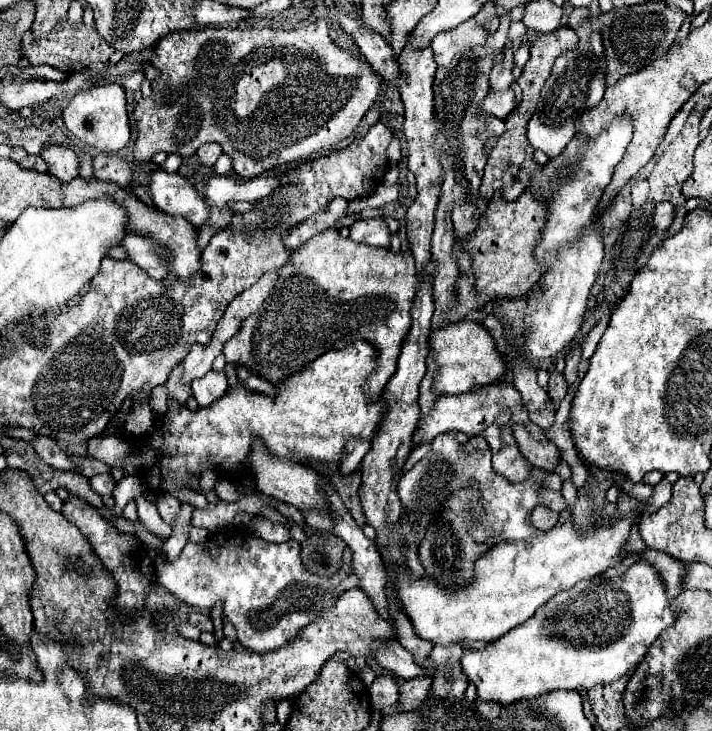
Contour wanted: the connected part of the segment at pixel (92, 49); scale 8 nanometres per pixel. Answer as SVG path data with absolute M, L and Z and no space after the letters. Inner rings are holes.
M63 19L59 25L53 27L53 31L49 35L43 35L39 39L35 37L25 37L19 41L19 49L21 55L27 59L29 67L37 67L37 65L51 65L67 75L79 73L83 69L87 69L91 63L97 61L109 61L109 57L113 55L113 47L97 33L95 27L87 27L83 23L73 25L69 19Z

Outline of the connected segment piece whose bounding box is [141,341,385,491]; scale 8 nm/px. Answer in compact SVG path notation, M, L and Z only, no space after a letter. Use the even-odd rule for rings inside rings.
M355 341L345 349L329 351L297 375L291 375L285 385L277 389L275 399L251 393L237 385L209 407L199 407L197 411L189 411L185 405L169 401L167 415L157 419L151 437L143 441L143 445L159 445L159 451L141 447L141 477L151 487L159 487L161 475L161 489L169 491L171 487L183 487L185 475L199 475L205 465L223 469L221 463L225 463L225 469L248 475L250 470L241 469L247 467L247 455L255 437L259 437L277 457L287 457L295 463L303 459L339 463L349 435L369 441L375 437L383 415L383 399L367 403L367 397L361 391L363 381L375 369L373 353L373 345L365 341Z

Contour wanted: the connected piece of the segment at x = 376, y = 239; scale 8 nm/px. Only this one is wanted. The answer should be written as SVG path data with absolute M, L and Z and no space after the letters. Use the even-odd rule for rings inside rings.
M383 217L355 221L351 227L351 239L355 243L365 243L371 247L389 247L391 245L391 231Z

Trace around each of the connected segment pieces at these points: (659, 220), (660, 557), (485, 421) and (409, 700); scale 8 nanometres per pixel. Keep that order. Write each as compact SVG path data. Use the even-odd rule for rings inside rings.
M659 203L655 207L655 215L653 215L653 225L659 229L659 231L665 231L669 229L669 225L673 223L673 215L675 215L675 209L671 203Z
M647 549L645 553L645 559L649 563L655 565L655 569L659 571L661 577L665 577L665 585L667 585L667 593L669 597L677 597L677 593L681 591L683 587L683 575L685 575L685 563L683 561L677 561L665 553L659 553L659 551L651 551ZM679 585L679 587L677 587Z
M485 385L477 393L463 393L463 395L449 395L449 397L441 395L433 403L433 409L429 413L425 413L425 421L419 421L419 427L411 439L411 449L415 449L421 443L429 443L435 435L445 433L445 431L463 431L465 435L475 437L485 427L493 425L499 411L503 411L503 409L517 411L521 407L523 407L521 393L509 385L503 385L503 387L501 385Z
M415 677L405 681L399 687L399 701L397 701L401 711L415 711L427 699L431 683L433 681L429 677Z

